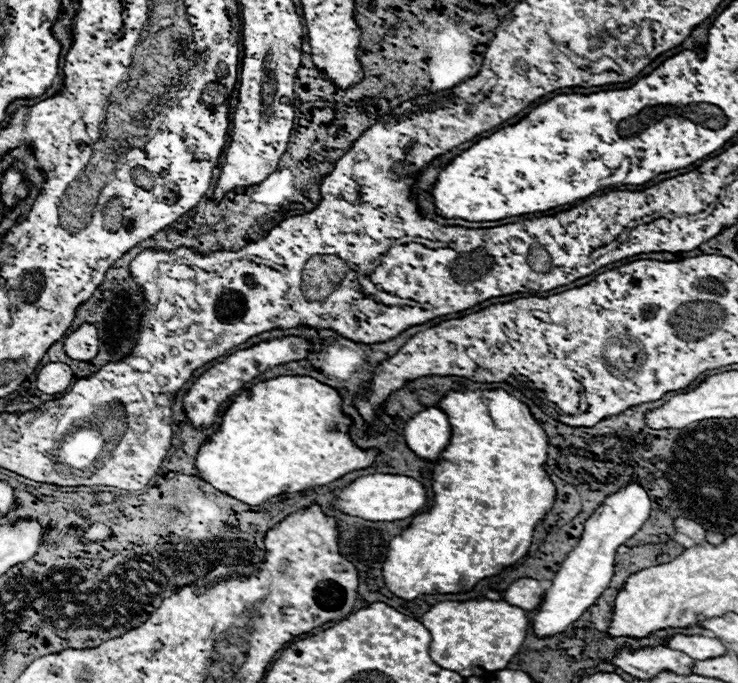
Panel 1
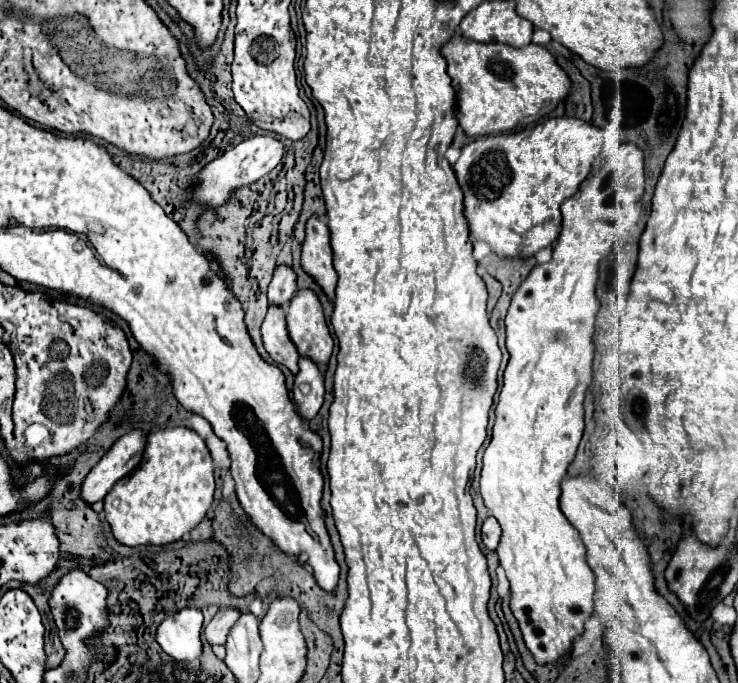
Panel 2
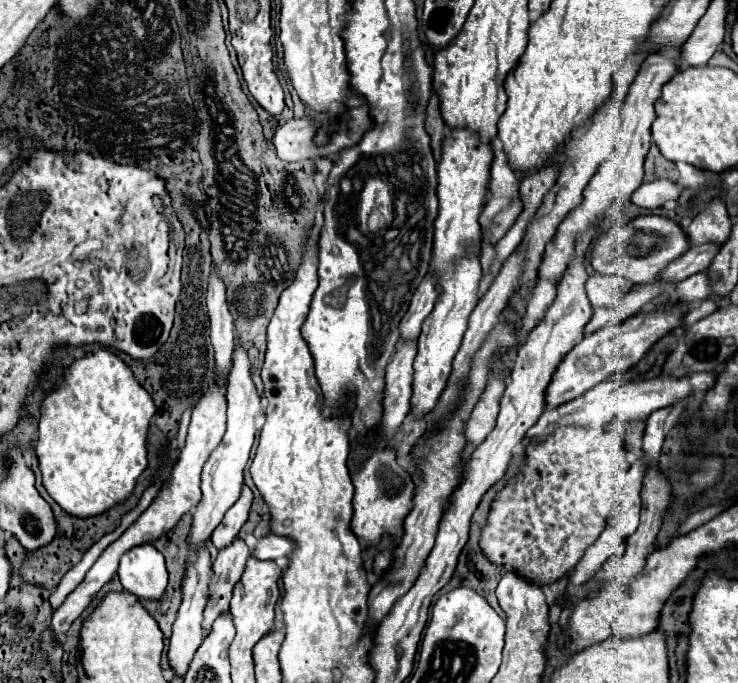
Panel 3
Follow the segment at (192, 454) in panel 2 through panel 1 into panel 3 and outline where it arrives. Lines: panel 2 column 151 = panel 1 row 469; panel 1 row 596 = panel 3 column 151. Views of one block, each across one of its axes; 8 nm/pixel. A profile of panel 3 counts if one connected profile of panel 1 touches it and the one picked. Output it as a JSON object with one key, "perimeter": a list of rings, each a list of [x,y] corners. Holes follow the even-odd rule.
{"perimeter":[[[92,350],[72,362],[64,372],[64,382],[48,390],[40,402],[36,456],[42,472],[42,484],[54,502],[72,516],[90,518],[126,500],[138,476],[146,470],[146,434],[150,418],[156,414],[150,394],[136,382],[132,370],[110,350]]]}

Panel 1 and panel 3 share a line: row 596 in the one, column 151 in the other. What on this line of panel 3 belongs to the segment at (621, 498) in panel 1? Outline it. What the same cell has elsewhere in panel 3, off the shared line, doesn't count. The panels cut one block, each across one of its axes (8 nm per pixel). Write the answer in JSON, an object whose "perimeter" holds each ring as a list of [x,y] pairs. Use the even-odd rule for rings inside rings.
{"perimeter":[[[152,544],[128,550],[120,558],[118,576],[124,590],[138,598],[160,598],[168,584],[164,556]]]}

